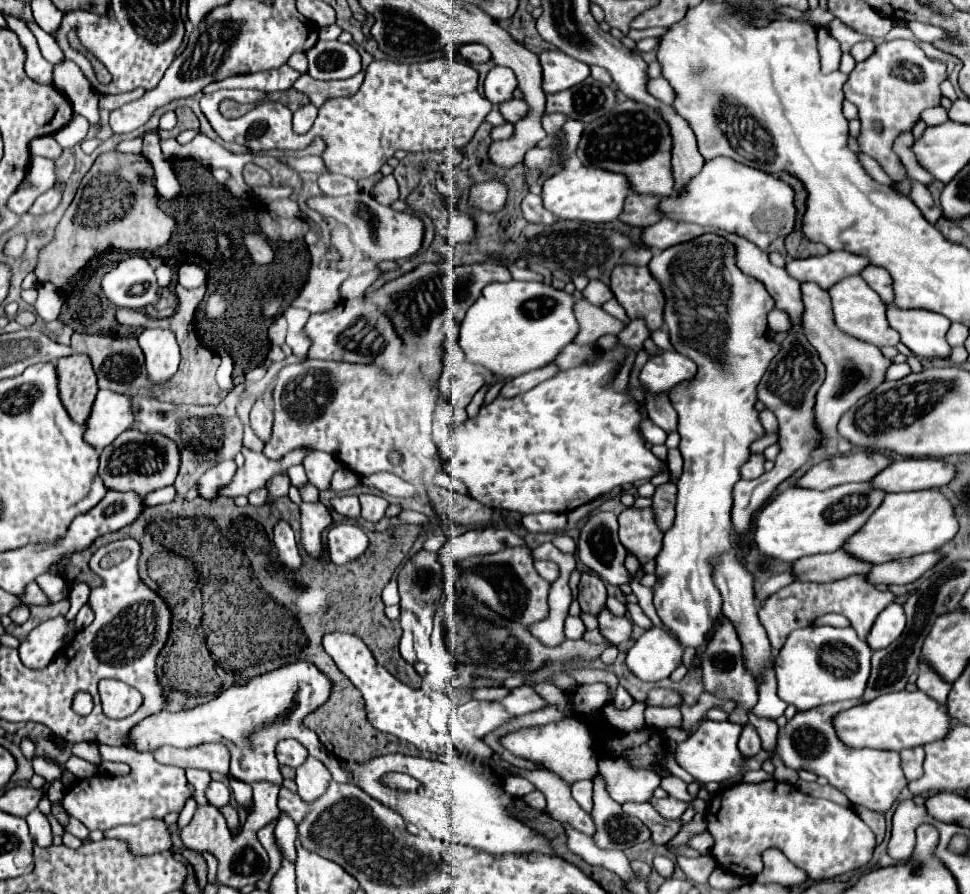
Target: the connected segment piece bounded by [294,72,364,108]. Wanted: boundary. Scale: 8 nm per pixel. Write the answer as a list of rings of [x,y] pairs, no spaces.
[[[358,72],[350,80],[314,80],[308,74],[304,74],[294,82],[294,88],[298,92],[304,92],[310,98],[310,102],[316,108],[320,108],[324,102],[332,98],[352,96],[360,88],[362,78],[364,78],[364,72]]]

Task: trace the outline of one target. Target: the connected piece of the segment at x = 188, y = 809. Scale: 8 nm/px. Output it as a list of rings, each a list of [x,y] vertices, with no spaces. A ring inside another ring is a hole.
[[[191,797],[185,804],[184,808],[179,814],[178,818],[178,826],[180,829],[182,829],[184,826],[186,826],[190,820],[192,819],[194,812],[197,808],[197,804],[195,800]]]

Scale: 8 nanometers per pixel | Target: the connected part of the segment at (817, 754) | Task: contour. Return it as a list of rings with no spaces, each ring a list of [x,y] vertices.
[[[862,698],[848,700],[848,702],[836,702],[836,704],[824,704],[812,712],[798,712],[784,728],[778,730],[776,740],[776,756],[782,758],[782,762],[788,768],[794,768],[796,772],[808,770],[816,776],[828,778],[828,782],[844,792],[852,804],[862,804],[870,810],[886,812],[902,788],[908,784],[902,766],[900,766],[900,754],[894,750],[870,750],[870,748],[850,748],[844,742],[838,740],[836,730],[832,726],[832,718],[852,706],[864,704]]]

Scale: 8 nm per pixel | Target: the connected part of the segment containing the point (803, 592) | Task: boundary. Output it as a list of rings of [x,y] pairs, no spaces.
[[[848,576],[844,580],[836,580],[836,582],[828,582],[828,584],[816,584],[816,582],[796,582],[790,584],[788,588],[782,588],[780,592],[772,594],[764,606],[758,610],[760,622],[768,632],[770,644],[772,648],[780,650],[784,646],[784,640],[788,638],[788,634],[794,628],[804,628],[808,624],[812,624],[818,616],[824,616],[828,612],[838,612],[844,614],[850,622],[852,628],[858,632],[858,636],[864,640],[874,624],[874,620],[878,618],[878,614],[894,600],[896,596],[890,590],[876,590],[866,576]]]

